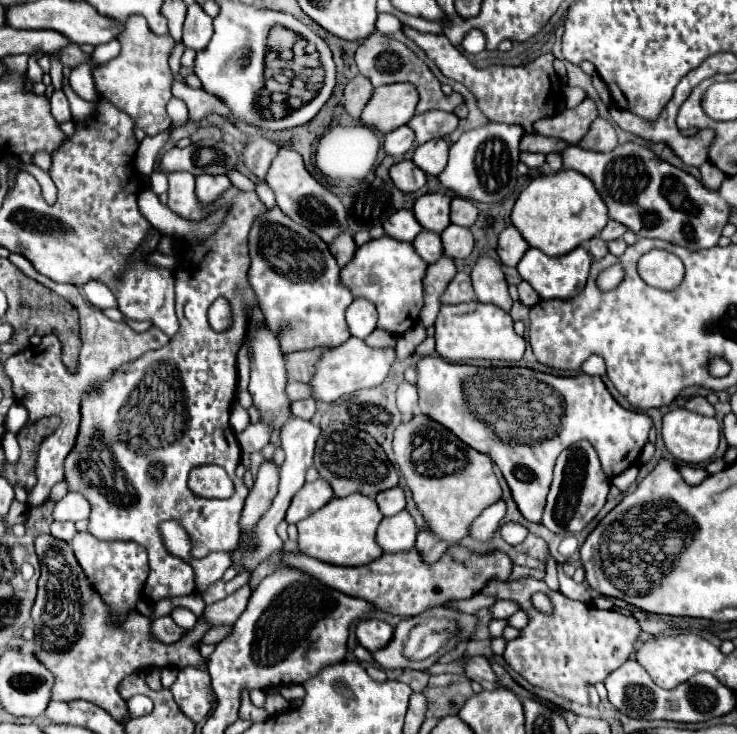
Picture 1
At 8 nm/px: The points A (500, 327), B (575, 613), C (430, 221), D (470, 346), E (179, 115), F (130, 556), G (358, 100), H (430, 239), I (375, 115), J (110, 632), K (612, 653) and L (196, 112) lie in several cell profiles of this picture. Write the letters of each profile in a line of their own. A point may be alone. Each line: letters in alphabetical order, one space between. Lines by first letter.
A D
B K
C
E
F
G
H
I
J
L

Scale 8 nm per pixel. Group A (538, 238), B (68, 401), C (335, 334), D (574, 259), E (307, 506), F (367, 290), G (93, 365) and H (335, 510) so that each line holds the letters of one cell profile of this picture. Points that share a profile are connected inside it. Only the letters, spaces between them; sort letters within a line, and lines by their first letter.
A
B G
C
D
E
F
H

